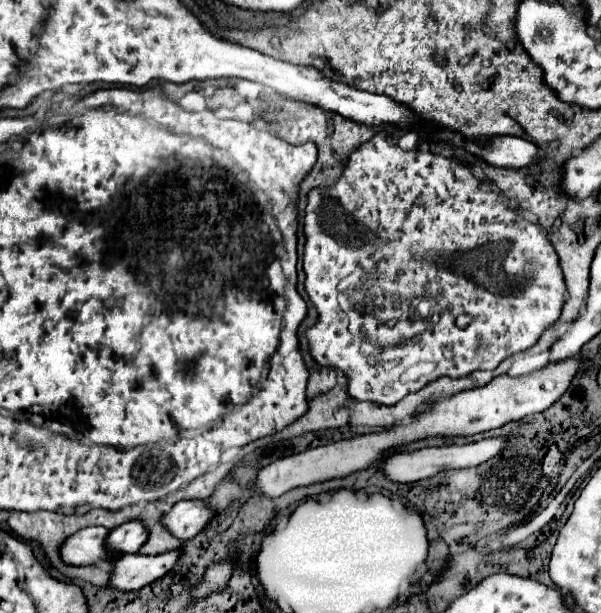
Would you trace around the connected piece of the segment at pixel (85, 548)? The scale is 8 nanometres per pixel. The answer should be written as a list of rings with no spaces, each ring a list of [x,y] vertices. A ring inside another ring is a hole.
[[[90,526],[68,536],[68,540],[64,540],[64,544],[60,546],[62,562],[72,566],[84,566],[94,564],[98,560],[114,560],[116,556],[104,550],[106,534],[108,534],[106,528]]]

